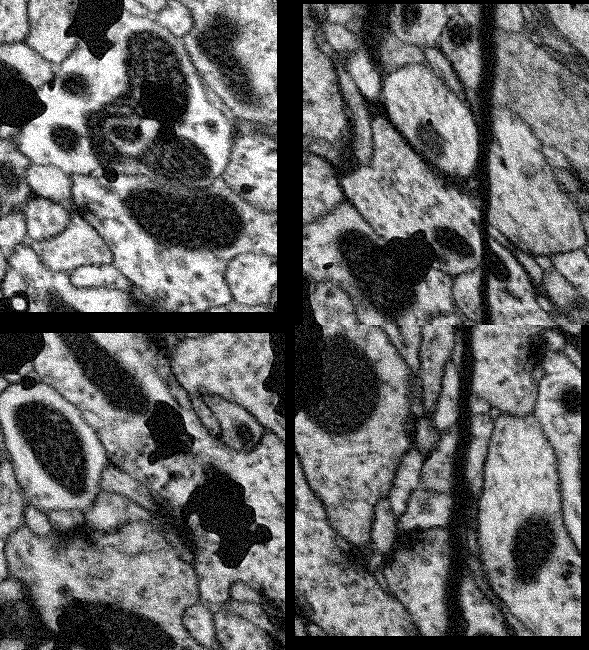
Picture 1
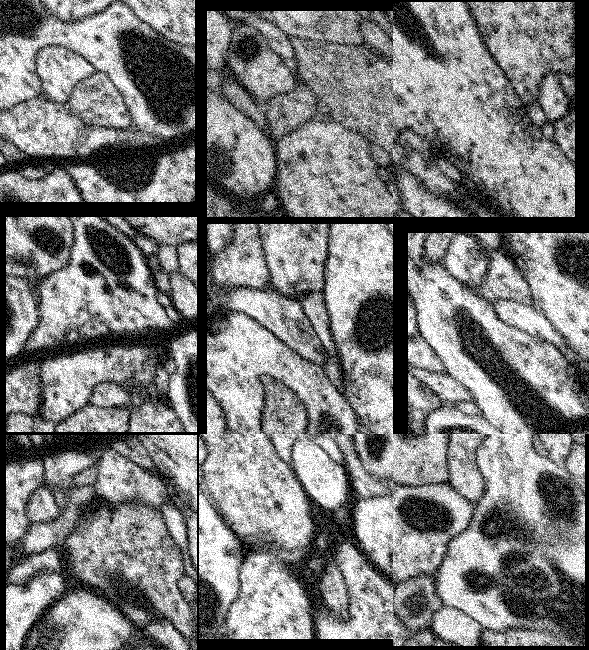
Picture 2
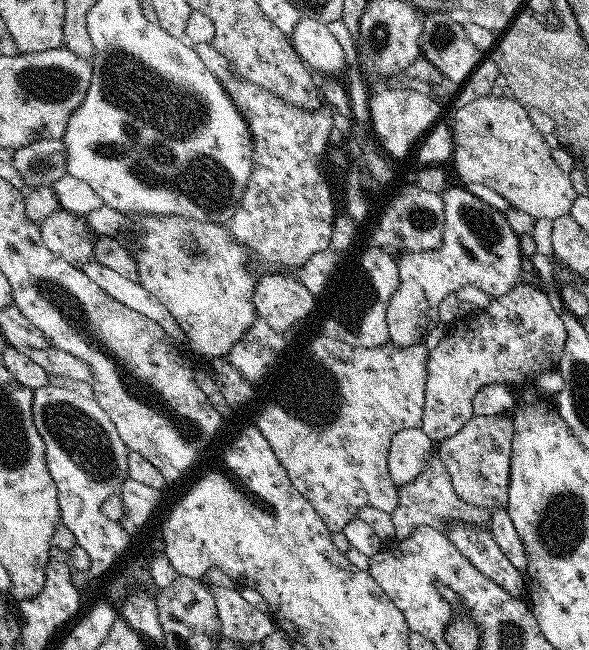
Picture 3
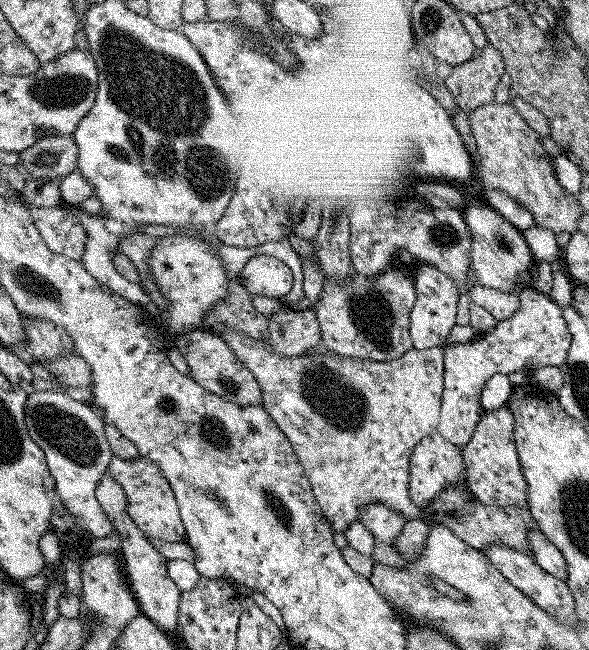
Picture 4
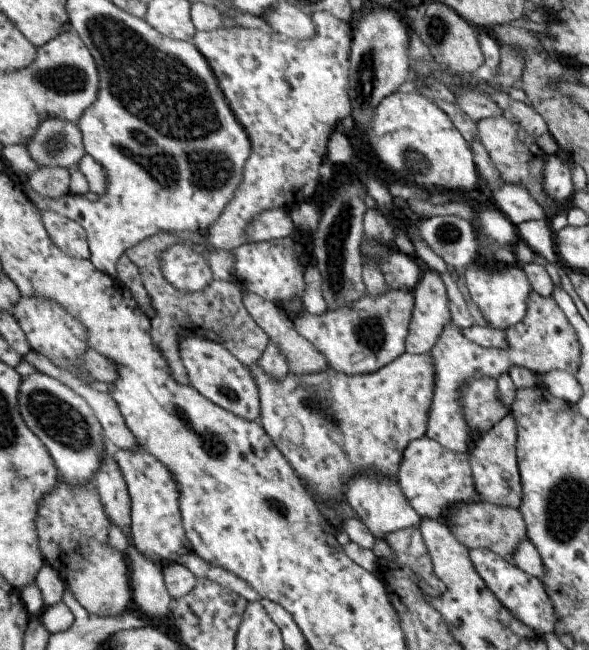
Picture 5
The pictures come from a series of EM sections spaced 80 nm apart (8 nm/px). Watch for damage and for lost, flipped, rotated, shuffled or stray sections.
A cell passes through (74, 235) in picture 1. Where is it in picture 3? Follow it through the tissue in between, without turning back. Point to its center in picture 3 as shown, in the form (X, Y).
(108, 250)

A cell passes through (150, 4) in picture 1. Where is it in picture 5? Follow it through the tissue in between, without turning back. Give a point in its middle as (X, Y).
(172, 14)

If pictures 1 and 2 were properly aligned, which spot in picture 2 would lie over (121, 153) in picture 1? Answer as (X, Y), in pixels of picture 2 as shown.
(522, 600)

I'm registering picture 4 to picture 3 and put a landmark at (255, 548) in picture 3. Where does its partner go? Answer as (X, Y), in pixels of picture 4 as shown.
(269, 556)

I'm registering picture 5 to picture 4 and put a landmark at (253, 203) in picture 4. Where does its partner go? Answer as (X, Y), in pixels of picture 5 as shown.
(249, 204)

